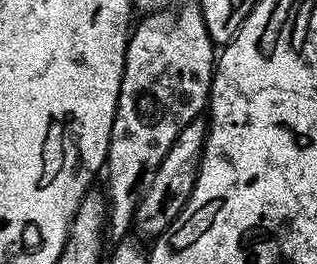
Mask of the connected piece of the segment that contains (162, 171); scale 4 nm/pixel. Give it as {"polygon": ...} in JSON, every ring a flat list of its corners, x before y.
{"polygon":[[197,118,189,121,189,125,185,125,185,129,177,133,177,141,169,145,169,153,165,153,165,161,161,161,157,173,153,173,153,181,139,198,135,210,133,227,136,232,140,231,138,232,140,236,158,237,177,218,183,206,189,201,189,193,199,172,199,156,203,154,203,140,206,133,207,123,202,118]]}

